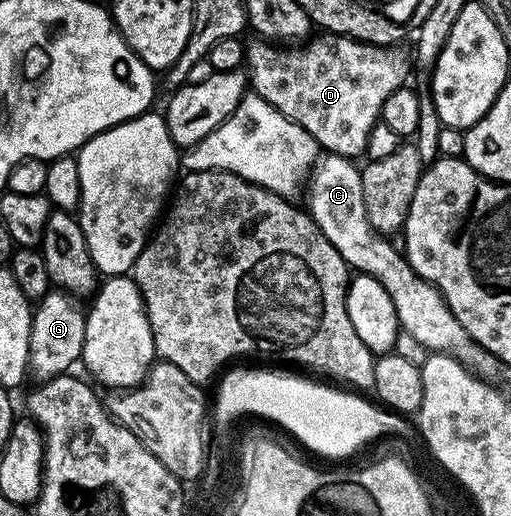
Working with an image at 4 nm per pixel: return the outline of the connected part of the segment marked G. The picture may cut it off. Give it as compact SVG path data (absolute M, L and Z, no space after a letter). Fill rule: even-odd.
M52 289L35 304L32 313L32 324L28 330L28 371L36 381L45 381L59 375L67 375L72 366L81 362L84 353L84 338L86 337L86 311L77 296L69 295L67 291Z

